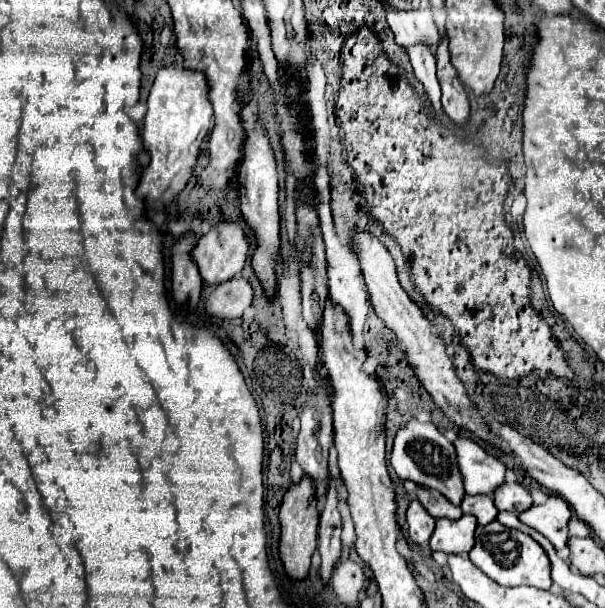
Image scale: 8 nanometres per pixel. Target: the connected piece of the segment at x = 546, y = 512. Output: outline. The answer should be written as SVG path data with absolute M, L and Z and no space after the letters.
M548 495L542 505L532 505L530 509L518 513L518 519L542 533L556 549L562 549L568 541L570 515L570 507L562 497Z

